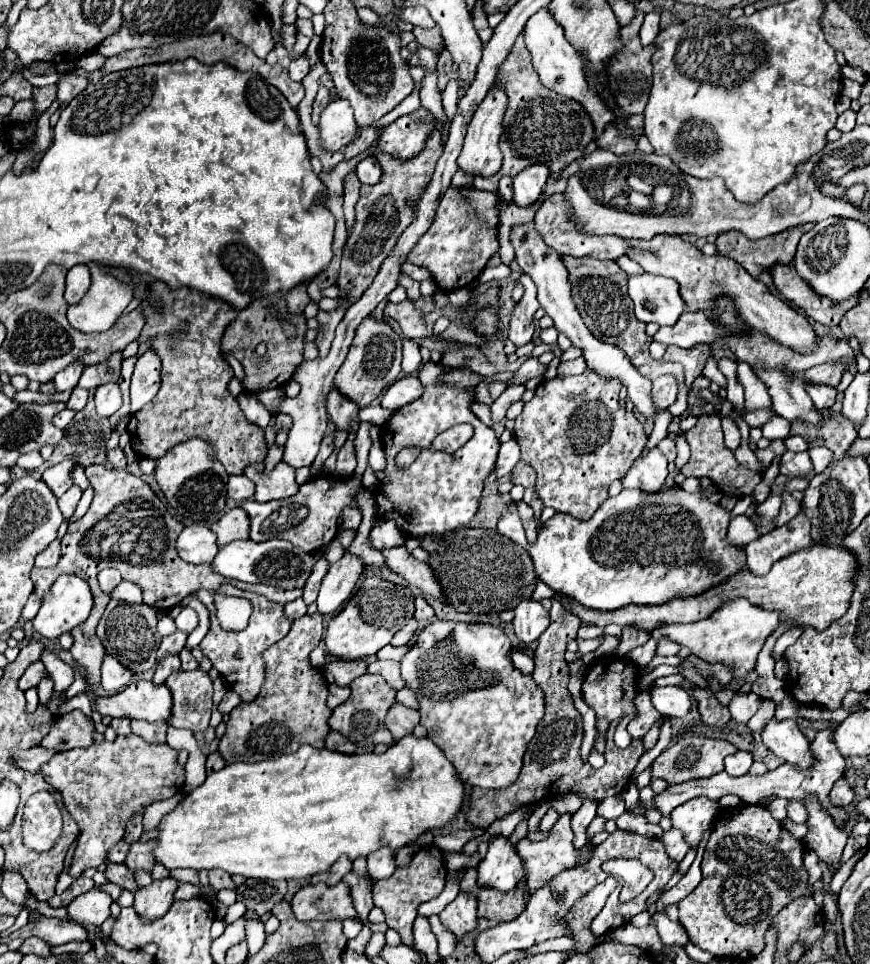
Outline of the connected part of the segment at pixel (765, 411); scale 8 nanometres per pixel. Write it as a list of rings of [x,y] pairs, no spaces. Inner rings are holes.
[[[763,408],[754,412],[744,412],[742,417],[749,424],[750,427],[761,428],[767,424],[767,420],[771,420],[775,414],[775,410],[771,408]]]

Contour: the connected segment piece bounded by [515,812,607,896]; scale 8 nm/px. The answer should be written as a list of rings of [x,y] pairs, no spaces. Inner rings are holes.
[[[563,814],[559,816],[559,820],[553,824],[553,828],[549,830],[549,836],[545,840],[539,840],[539,842],[533,842],[529,838],[521,838],[517,844],[515,844],[515,850],[517,854],[523,858],[525,862],[525,872],[527,872],[527,892],[529,896],[535,894],[535,890],[539,890],[541,886],[549,884],[557,874],[561,874],[563,870],[567,868],[575,868],[579,864],[579,858],[589,858],[595,850],[595,846],[591,844],[591,838],[597,834],[597,832],[603,832],[605,830],[605,818],[601,816],[595,816],[593,822],[587,826],[587,844],[583,848],[575,848],[573,846],[573,840],[575,840],[575,832],[571,828],[571,816],[573,814]]]

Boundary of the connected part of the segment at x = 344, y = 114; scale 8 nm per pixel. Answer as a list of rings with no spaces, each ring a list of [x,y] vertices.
[[[333,100],[321,114],[319,132],[323,148],[339,150],[347,146],[357,134],[357,122],[351,114],[351,104],[347,100]]]

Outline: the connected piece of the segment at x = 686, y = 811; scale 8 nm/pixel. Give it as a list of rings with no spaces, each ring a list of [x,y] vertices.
[[[701,796],[693,798],[691,802],[685,802],[683,806],[677,806],[669,816],[673,828],[683,832],[683,838],[689,844],[689,848],[697,848],[717,814],[719,806],[709,798]]]

